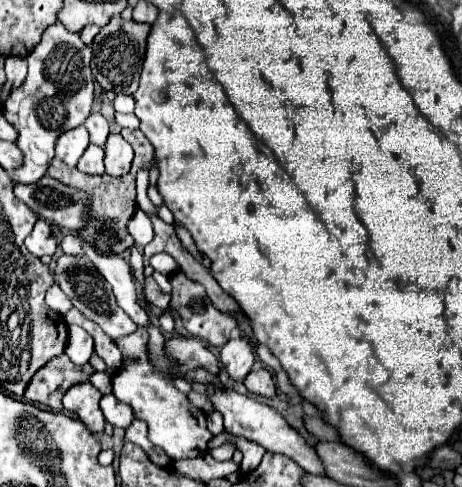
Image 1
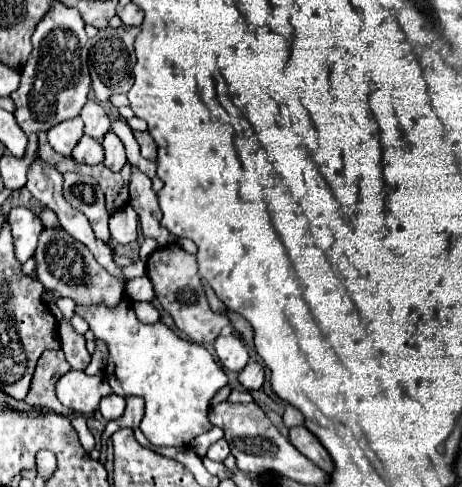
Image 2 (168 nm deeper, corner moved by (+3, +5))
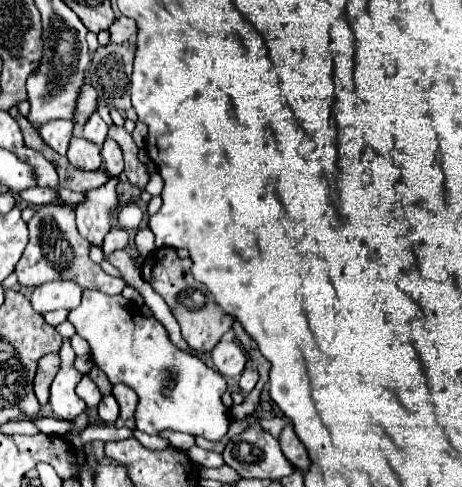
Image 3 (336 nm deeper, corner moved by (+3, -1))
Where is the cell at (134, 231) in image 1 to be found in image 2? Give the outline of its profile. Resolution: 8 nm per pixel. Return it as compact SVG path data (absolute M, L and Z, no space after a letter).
M125 205L117 213L113 213L111 219L109 219L111 237L117 243L123 243L123 245L127 245L127 243L137 239L137 225L139 225L139 221L137 221L137 215L131 209L131 205Z

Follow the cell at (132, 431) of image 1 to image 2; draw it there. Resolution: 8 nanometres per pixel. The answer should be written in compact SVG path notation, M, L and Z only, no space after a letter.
M127 397L127 409L125 413L115 419L115 421L109 421L107 427L105 427L105 433L101 436L101 449L100 449L100 459L101 463L105 463L107 457L107 440L119 429L123 427L129 427L129 429L135 429L139 427L143 419L143 399L141 397Z

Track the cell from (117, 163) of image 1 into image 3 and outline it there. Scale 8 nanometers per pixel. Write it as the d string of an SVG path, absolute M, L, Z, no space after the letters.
M107 139L101 147L101 155L105 159L105 165L107 165L107 171L117 177L121 171L123 171L123 155L121 155L121 149L119 145L113 141L113 139Z

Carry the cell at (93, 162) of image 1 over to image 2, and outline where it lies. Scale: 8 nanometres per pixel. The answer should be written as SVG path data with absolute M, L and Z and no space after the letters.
M83 135L83 139L75 145L71 157L77 163L85 163L85 165L99 165L103 163L103 147L99 141Z

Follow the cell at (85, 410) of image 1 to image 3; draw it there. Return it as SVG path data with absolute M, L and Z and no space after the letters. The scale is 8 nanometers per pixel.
M63 337L59 357L61 365L59 365L59 371L57 371L57 375L51 383L51 389L49 389L49 405L59 419L71 421L77 415L81 415L87 409L87 405L75 393L75 387L83 375L79 375L79 371L75 371L75 367L73 367L75 352L70 345L69 338Z

